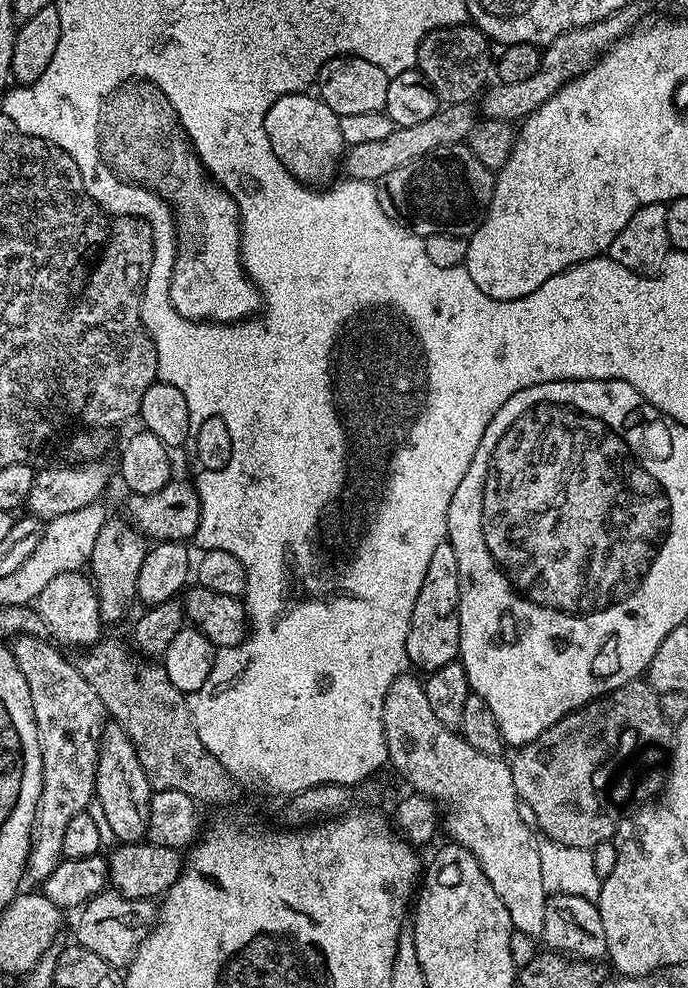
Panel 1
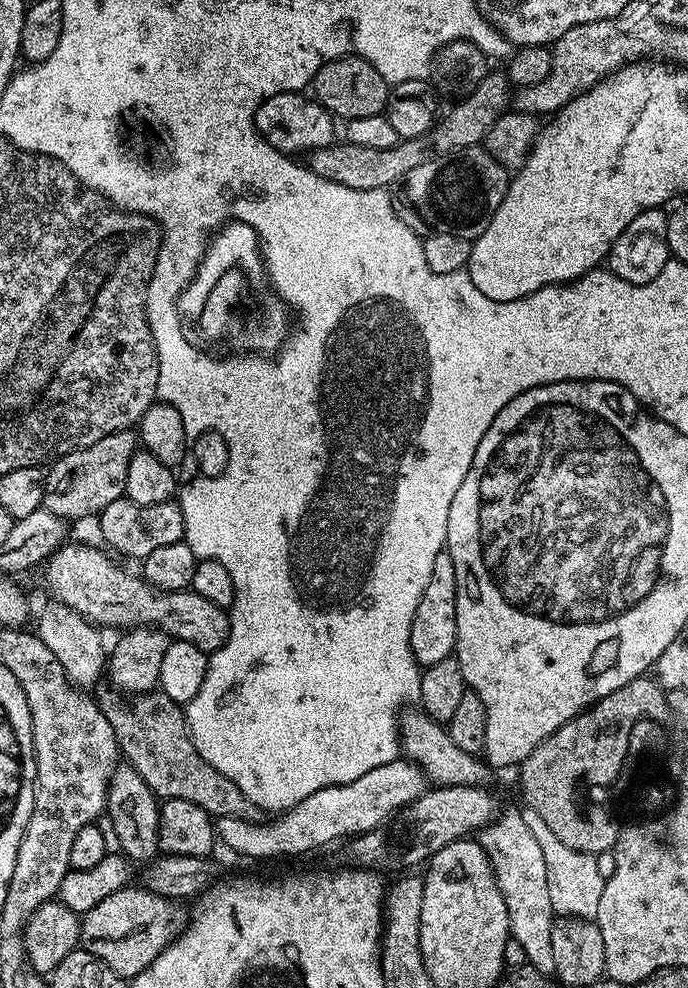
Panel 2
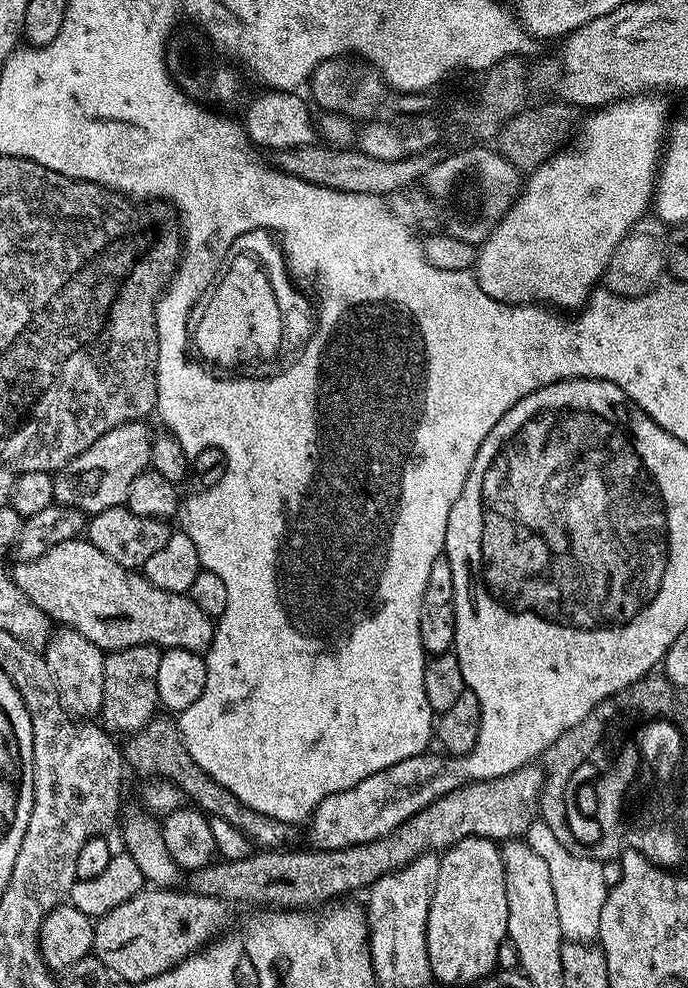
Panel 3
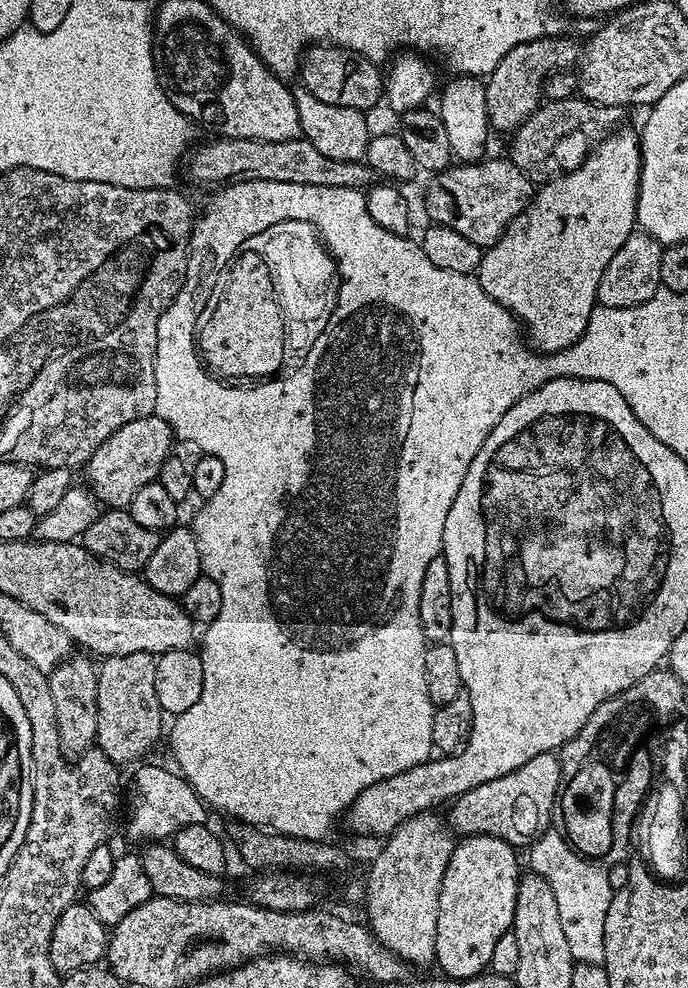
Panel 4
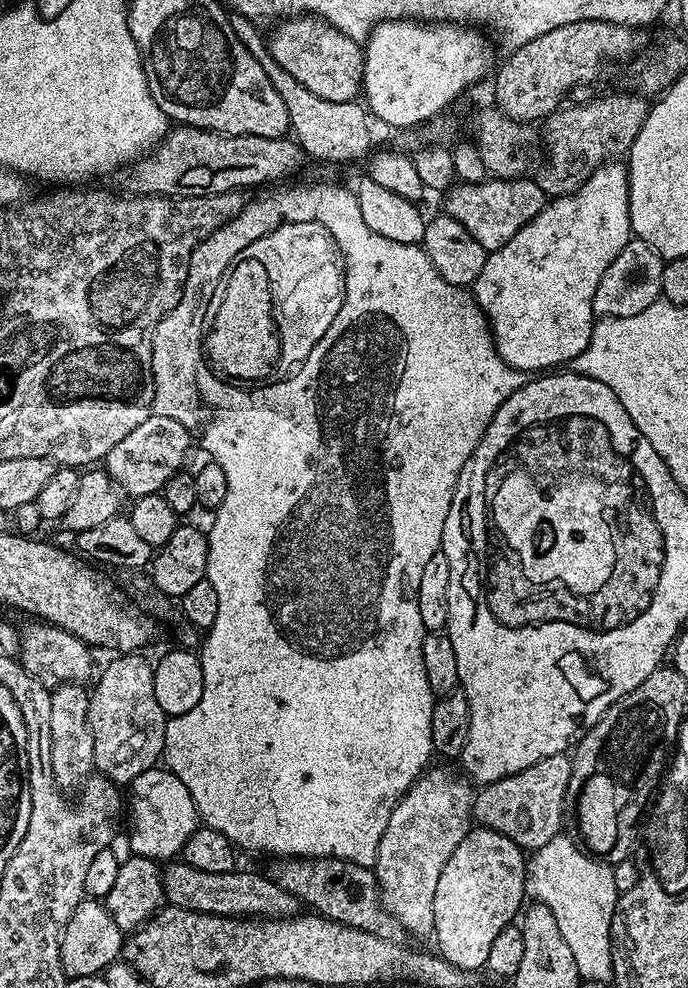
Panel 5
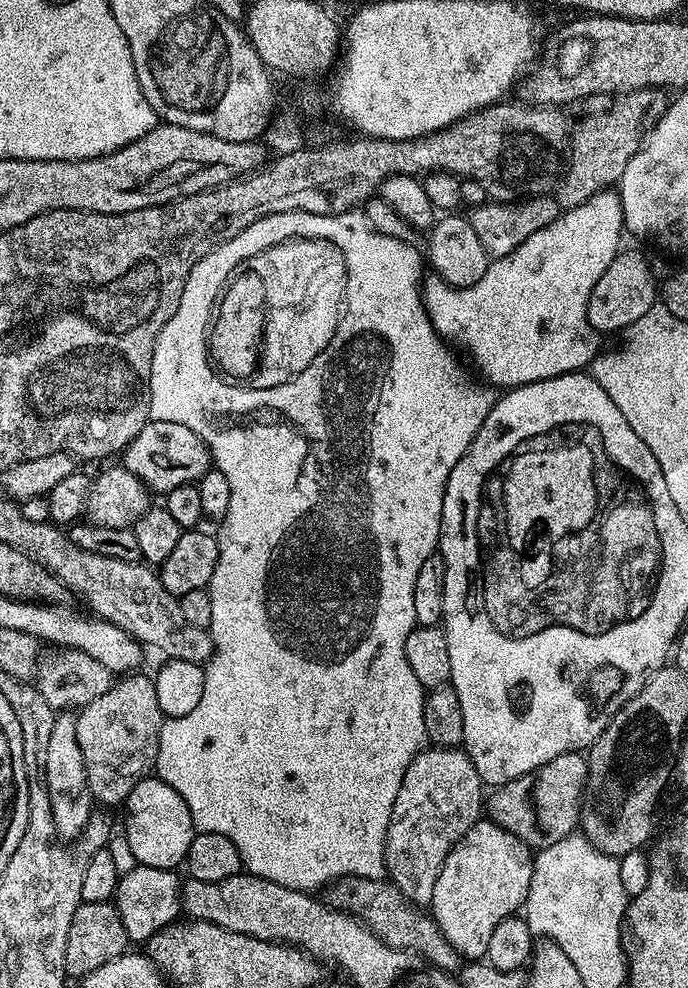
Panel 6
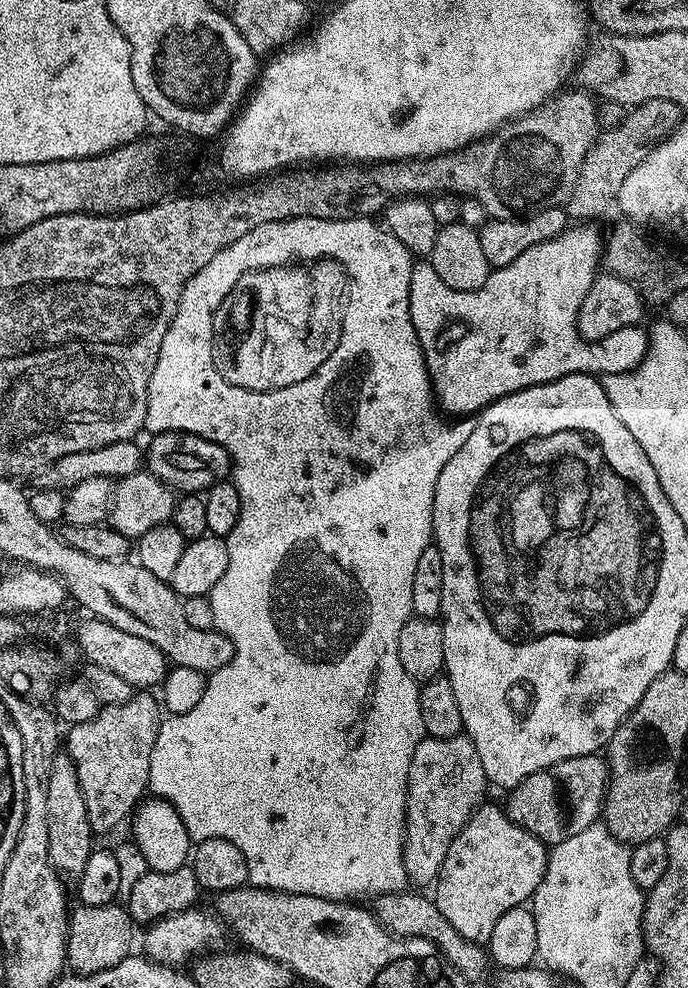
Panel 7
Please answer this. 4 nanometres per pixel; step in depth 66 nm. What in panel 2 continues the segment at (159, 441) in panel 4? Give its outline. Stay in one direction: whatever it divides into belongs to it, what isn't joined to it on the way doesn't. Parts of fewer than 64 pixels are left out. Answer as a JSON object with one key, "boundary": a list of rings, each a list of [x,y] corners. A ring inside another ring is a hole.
{"boundary":[[[125,430],[94,442],[94,446],[74,450],[51,461],[44,477],[43,508],[66,522],[84,520],[87,516],[99,517],[100,512],[110,506],[110,502],[124,496],[126,470],[130,470],[130,458],[137,450],[137,437]]]}

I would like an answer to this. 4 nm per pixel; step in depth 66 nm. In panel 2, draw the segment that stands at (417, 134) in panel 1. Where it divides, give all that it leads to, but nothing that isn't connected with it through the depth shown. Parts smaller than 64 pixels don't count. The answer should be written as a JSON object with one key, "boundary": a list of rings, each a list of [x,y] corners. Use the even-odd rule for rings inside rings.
{"boundary":[[[489,71],[482,82],[467,93],[452,109],[448,116],[441,115],[428,132],[413,140],[401,139],[400,143],[386,150],[373,150],[370,146],[354,146],[347,142],[333,142],[324,148],[317,148],[307,157],[307,167],[314,174],[326,178],[330,182],[338,182],[342,186],[350,186],[350,190],[387,189],[388,184],[403,181],[403,178],[414,166],[422,166],[422,162],[430,162],[439,156],[448,156],[463,148],[477,147],[484,135],[494,126],[499,116],[510,108],[510,83],[503,71]]]}

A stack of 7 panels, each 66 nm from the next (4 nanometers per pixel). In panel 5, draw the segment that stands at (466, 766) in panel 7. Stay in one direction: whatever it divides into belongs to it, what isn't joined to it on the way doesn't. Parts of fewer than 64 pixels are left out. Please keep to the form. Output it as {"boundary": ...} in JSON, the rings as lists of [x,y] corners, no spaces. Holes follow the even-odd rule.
{"boundary":[[[435,766],[417,776],[392,808],[386,830],[378,842],[374,871],[380,900],[409,937],[433,935],[434,890],[438,890],[438,878],[442,878],[442,869],[458,842],[474,827],[474,788],[467,779],[457,776]]]}

